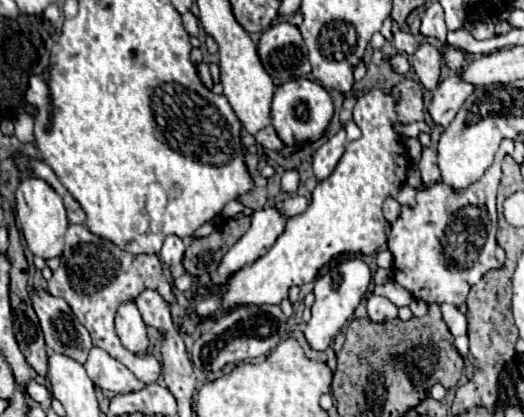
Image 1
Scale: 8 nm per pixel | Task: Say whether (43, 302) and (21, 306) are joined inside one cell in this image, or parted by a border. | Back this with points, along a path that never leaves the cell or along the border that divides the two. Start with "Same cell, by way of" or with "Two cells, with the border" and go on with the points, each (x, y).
Two cells, with the border (31, 288), (31, 301), (34, 310), (36, 311), (37, 317), (39, 318), (39, 325), (41, 326), (48, 352)

